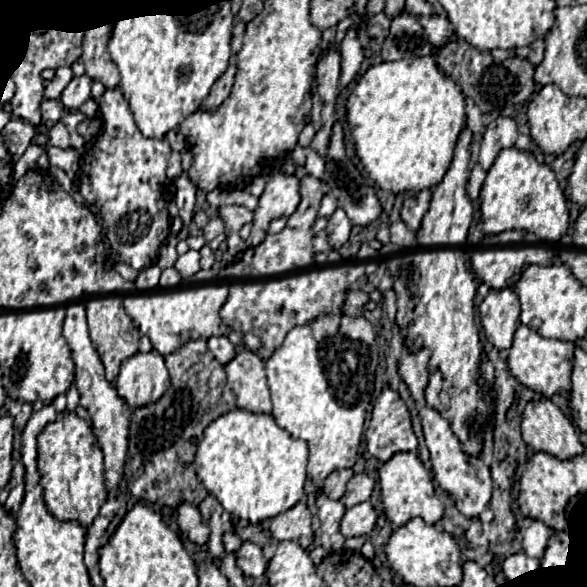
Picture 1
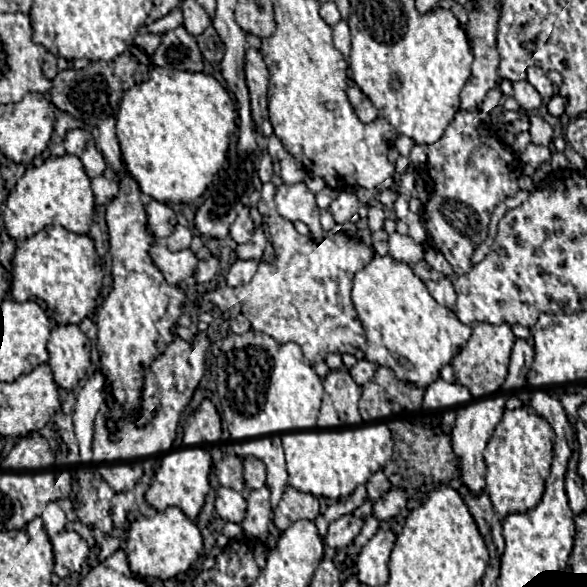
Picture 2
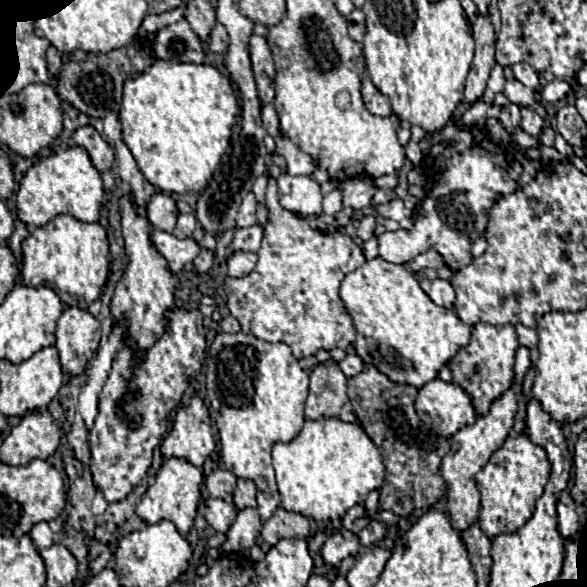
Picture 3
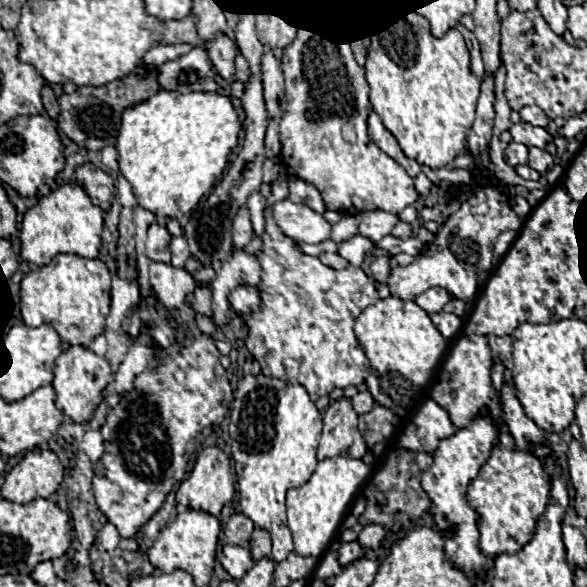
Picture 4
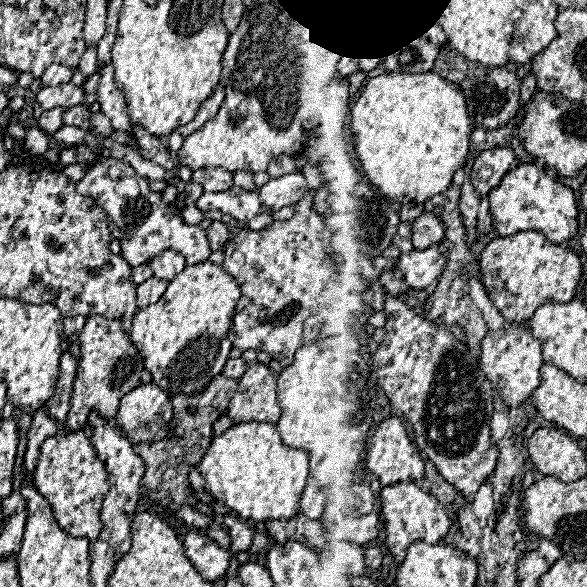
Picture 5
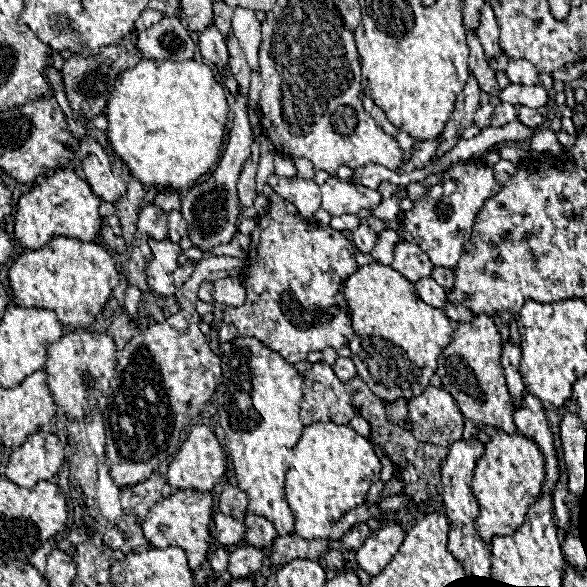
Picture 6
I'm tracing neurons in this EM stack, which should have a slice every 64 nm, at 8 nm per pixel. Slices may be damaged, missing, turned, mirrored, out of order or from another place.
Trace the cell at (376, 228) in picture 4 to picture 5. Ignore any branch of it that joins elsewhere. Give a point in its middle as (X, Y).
(211, 180)

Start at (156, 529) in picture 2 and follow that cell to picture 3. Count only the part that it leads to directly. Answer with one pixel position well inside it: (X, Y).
(154, 558)

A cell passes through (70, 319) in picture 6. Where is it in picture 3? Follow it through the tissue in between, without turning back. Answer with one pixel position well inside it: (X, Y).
(74, 257)

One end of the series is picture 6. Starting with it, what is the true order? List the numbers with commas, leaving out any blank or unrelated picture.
6, 5, 4, 3, 2, 1

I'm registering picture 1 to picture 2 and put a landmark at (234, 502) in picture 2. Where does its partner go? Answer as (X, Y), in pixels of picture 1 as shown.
(355, 516)

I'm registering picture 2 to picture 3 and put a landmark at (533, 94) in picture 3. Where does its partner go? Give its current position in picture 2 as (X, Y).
(546, 102)

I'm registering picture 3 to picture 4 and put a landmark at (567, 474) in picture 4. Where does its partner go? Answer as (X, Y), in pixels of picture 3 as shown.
(571, 462)

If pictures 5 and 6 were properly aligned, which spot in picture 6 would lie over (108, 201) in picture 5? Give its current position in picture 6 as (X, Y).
(472, 198)

